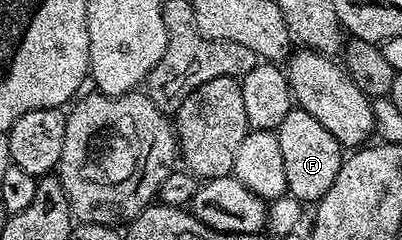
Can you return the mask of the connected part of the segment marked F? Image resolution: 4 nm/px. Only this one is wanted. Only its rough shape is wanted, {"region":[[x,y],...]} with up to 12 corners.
{"region":[[295,108],[276,130],[287,194],[316,204],[343,147]]}

